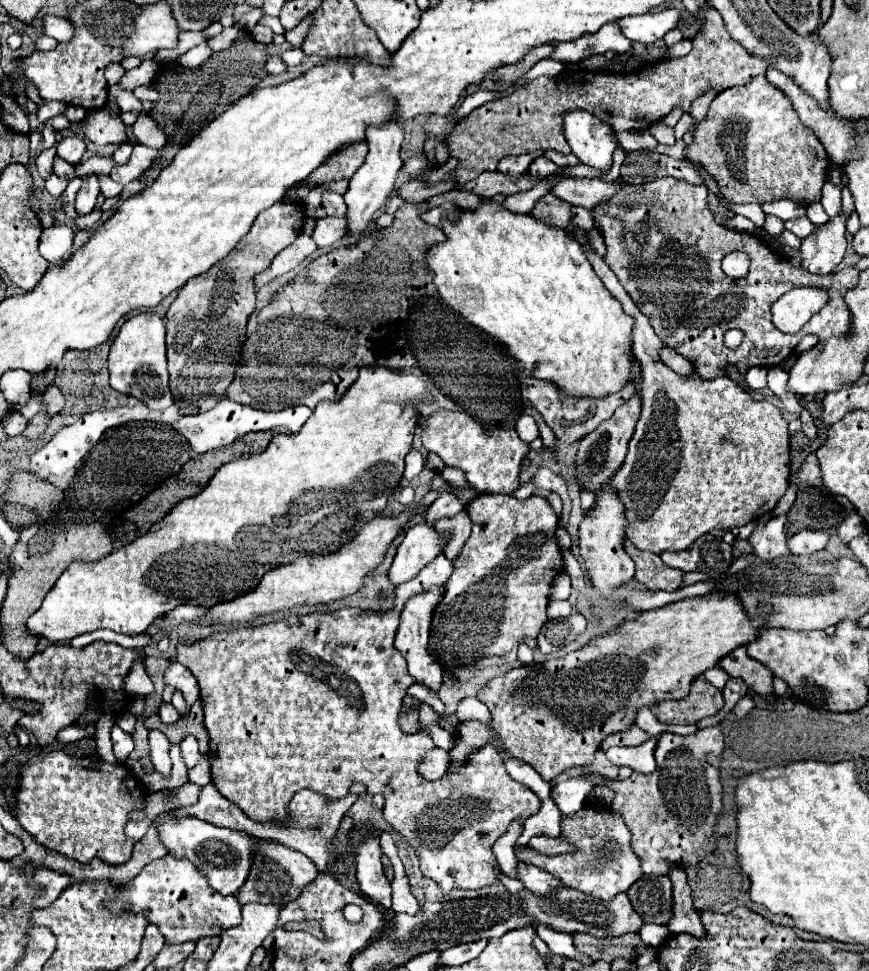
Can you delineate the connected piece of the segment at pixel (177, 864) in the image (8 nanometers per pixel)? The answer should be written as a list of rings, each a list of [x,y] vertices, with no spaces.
[[[169,854],[147,864],[133,882],[121,886],[113,900],[105,898],[103,906],[115,916],[123,912],[145,916],[149,924],[155,924],[161,930],[165,944],[197,942],[205,936],[221,936],[225,928],[241,924],[241,906],[235,896],[221,896],[189,860],[177,860]]]

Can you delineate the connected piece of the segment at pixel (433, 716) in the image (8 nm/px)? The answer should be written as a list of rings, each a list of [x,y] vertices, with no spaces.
[[[421,703],[419,708],[419,722],[438,725],[439,718],[440,716],[433,710],[431,706]]]

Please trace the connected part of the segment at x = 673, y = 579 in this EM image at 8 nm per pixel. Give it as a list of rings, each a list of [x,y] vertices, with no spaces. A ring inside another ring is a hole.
[[[625,538],[623,540],[623,548],[625,552],[633,558],[635,566],[637,566],[637,580],[649,588],[649,590],[667,590],[667,592],[673,592],[681,586],[683,582],[683,572],[679,570],[673,570],[669,568],[661,558],[659,554],[653,554],[653,552],[643,552],[639,548],[635,548],[633,544],[629,544],[629,540]]]

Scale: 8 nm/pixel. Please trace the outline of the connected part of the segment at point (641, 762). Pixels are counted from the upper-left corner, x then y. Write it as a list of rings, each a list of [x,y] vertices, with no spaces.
[[[649,738],[647,742],[633,748],[609,748],[605,756],[615,766],[627,766],[633,772],[649,774],[655,770],[655,756],[653,756],[655,748],[657,748],[657,738]]]

